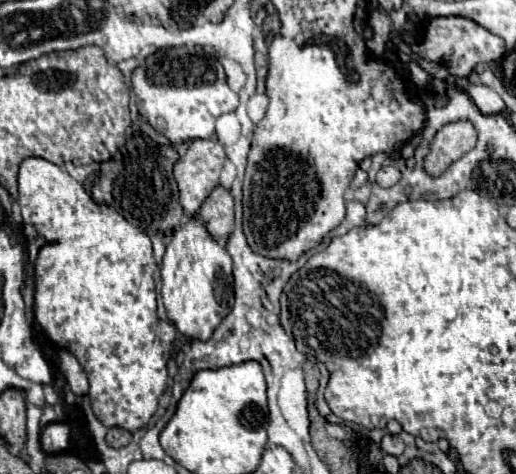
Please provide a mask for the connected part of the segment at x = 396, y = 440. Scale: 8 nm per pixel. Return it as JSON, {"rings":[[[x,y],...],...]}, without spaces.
{"rings":[[[386,434],[384,438],[382,438],[382,450],[386,452],[386,454],[390,454],[390,456],[400,456],[402,452],[404,452],[404,442],[400,440],[400,436],[392,436],[392,434]]]}

